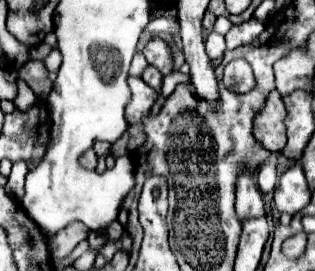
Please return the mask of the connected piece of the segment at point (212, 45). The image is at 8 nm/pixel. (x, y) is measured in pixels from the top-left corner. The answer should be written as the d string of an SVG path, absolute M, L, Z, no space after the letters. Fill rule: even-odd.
M210 32L208 38L206 38L206 54L216 60L216 58L222 58L224 56L224 50L226 50L226 44L224 44L224 36L216 34L216 32Z

